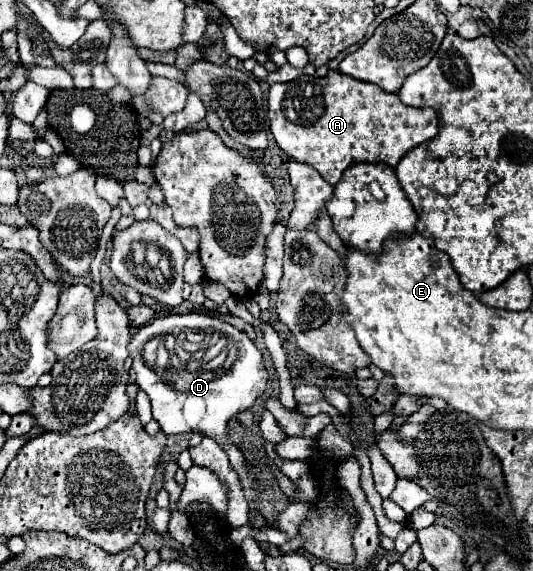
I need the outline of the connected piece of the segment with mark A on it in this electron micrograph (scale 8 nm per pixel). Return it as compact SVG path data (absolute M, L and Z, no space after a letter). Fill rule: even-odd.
M330 69L326 77L304 77L300 81L272 85L268 93L268 119L276 145L294 161L314 167L332 185L336 185L342 171L354 163L366 161L394 167L410 149L430 141L438 133L438 117L434 109L406 107L396 93L386 93L374 83L362 83L334 69Z

